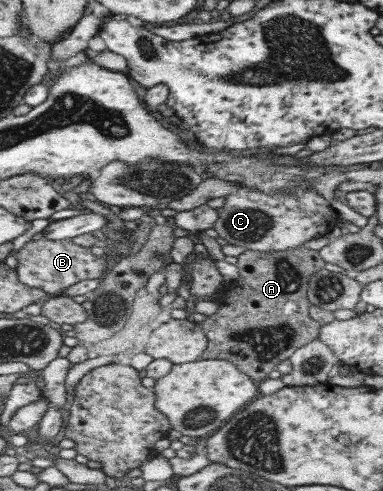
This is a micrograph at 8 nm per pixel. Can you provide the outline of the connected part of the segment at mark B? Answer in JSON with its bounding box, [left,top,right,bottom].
[16,238,111,297]

